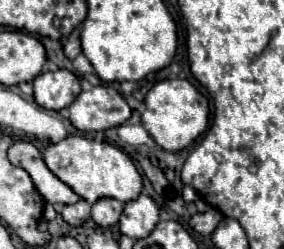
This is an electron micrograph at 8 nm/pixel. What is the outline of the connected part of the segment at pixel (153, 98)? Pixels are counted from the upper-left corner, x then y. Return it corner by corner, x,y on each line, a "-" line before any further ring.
164,79
158,81
144,99
146,111
142,113
142,125
152,133
152,139
166,151
180,151
194,143
208,129
208,99
188,79

